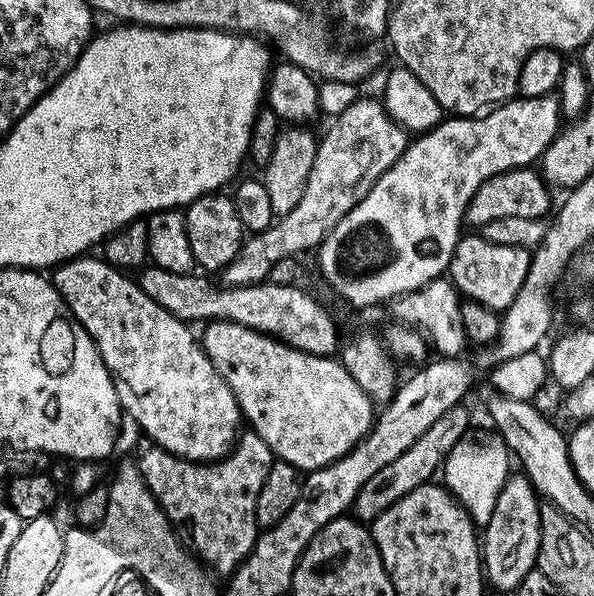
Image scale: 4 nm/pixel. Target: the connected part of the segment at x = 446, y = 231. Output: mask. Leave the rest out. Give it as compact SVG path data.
M544 94L538 98L514 97L508 102L501 103L500 106L492 107L488 112L482 113L480 116L449 116L442 120L436 127L422 133L420 136L414 137L408 143L402 156L382 177L378 182L370 188L364 199L358 202L322 239L319 246L315 250L317 255L317 266L321 269L321 274L325 277L325 282L342 298L345 302L350 302L353 306L377 306L380 302L388 303L390 300L399 298L404 294L409 294L414 290L423 289L429 282L442 277L449 269L449 261L457 247L457 240L462 233L463 219L465 209L471 200L471 196L475 196L475 192L481 185L491 176L501 174L504 170L515 170L518 168L529 168L534 165L544 154L545 149L557 137L563 126L563 115L561 113L560 97L553 94Z

